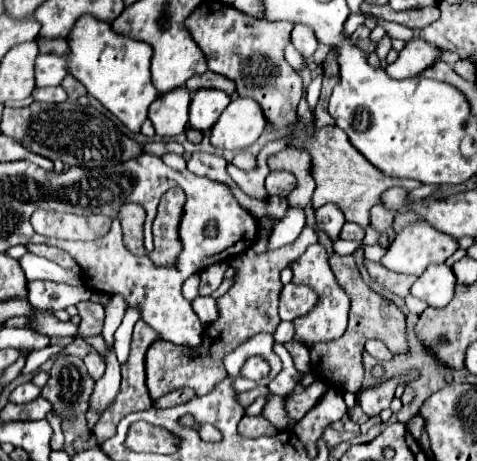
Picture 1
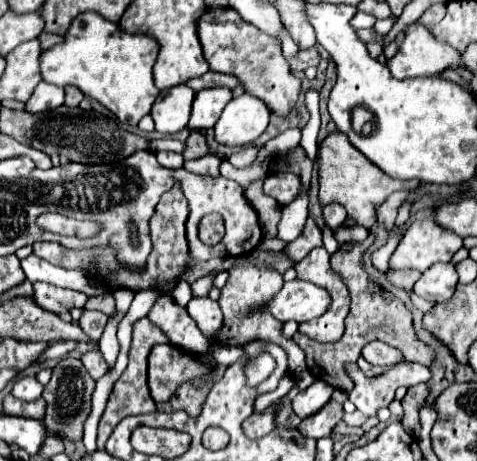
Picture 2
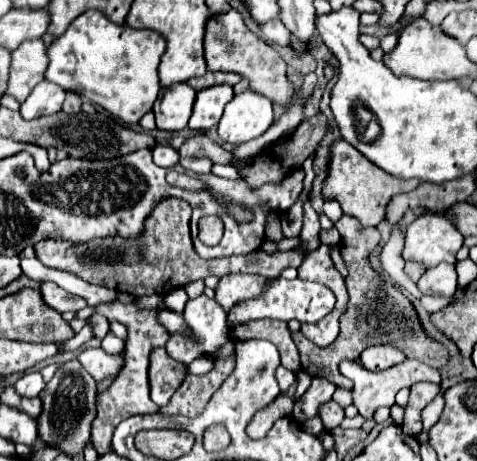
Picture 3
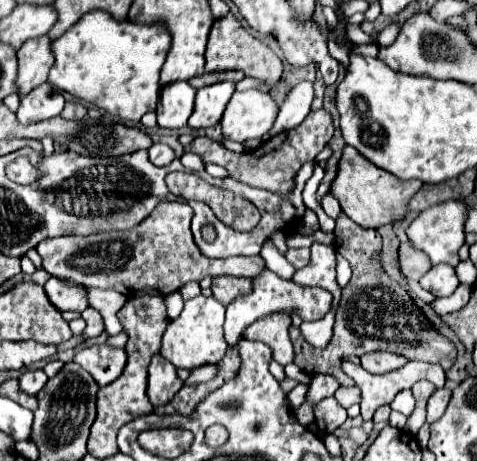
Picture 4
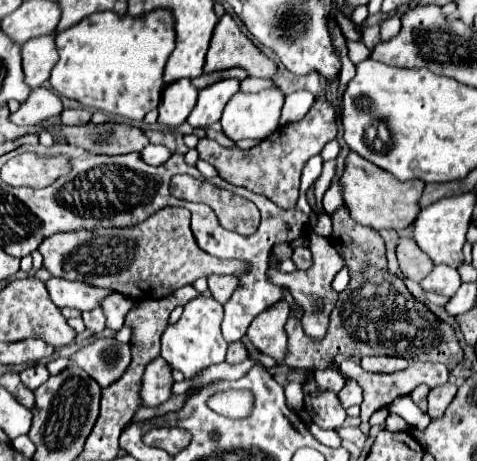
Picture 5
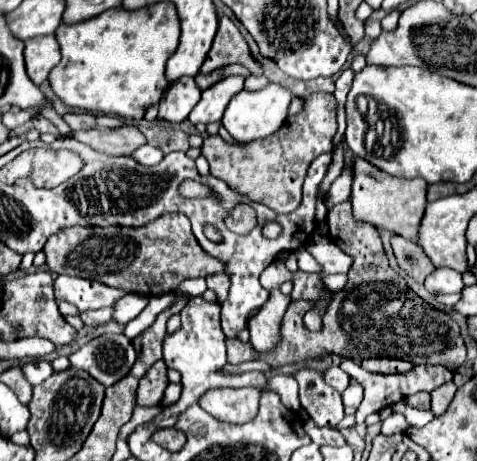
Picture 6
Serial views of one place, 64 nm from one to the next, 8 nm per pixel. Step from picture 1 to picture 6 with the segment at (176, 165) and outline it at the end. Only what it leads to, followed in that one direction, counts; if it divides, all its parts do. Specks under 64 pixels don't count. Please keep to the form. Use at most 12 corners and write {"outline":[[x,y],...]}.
{"outline":[[150,144],[140,146],[132,158],[144,166],[154,166],[164,152]]}

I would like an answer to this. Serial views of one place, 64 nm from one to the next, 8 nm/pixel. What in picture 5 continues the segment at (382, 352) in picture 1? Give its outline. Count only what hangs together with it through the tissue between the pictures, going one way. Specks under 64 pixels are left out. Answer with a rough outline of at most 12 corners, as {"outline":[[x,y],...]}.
{"outline":[[366,356],[368,372],[398,372],[410,362],[394,356]]}

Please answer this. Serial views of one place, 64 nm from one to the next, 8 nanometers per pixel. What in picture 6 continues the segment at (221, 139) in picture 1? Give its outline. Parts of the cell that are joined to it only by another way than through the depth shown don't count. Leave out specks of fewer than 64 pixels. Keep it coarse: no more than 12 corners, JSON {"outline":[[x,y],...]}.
{"outline":[[268,84],[228,102],[222,126],[238,142],[284,124],[290,90]]}

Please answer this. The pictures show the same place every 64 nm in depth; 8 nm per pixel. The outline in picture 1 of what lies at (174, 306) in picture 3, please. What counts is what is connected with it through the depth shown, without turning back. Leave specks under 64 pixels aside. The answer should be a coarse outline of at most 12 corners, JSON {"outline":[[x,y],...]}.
{"outline":[[192,274],[182,292],[188,300],[194,300],[200,296],[200,276]]}

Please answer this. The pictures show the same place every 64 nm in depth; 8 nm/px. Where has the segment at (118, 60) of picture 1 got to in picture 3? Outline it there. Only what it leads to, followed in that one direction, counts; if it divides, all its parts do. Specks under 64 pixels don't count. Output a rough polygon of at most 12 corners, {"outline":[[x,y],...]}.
{"outline":[[88,10],[44,78],[128,124],[152,110],[158,32]]}

